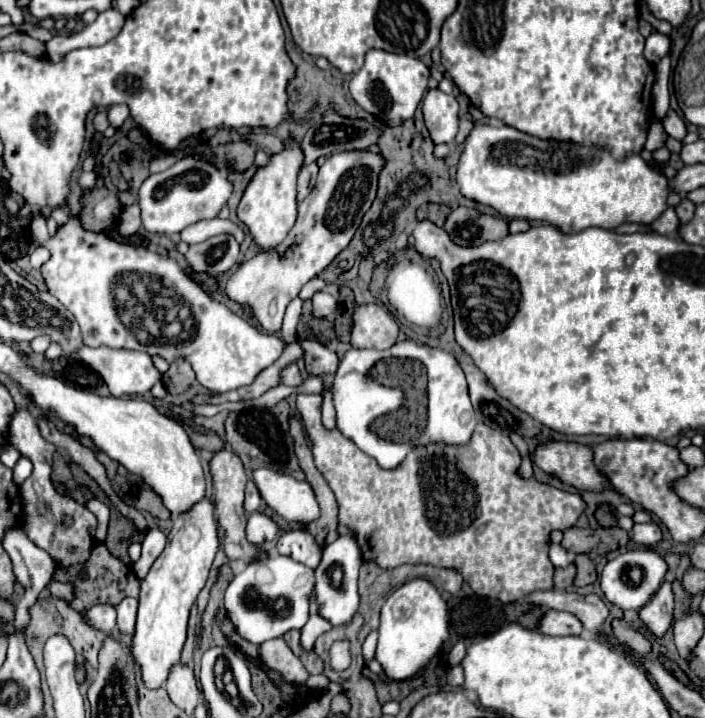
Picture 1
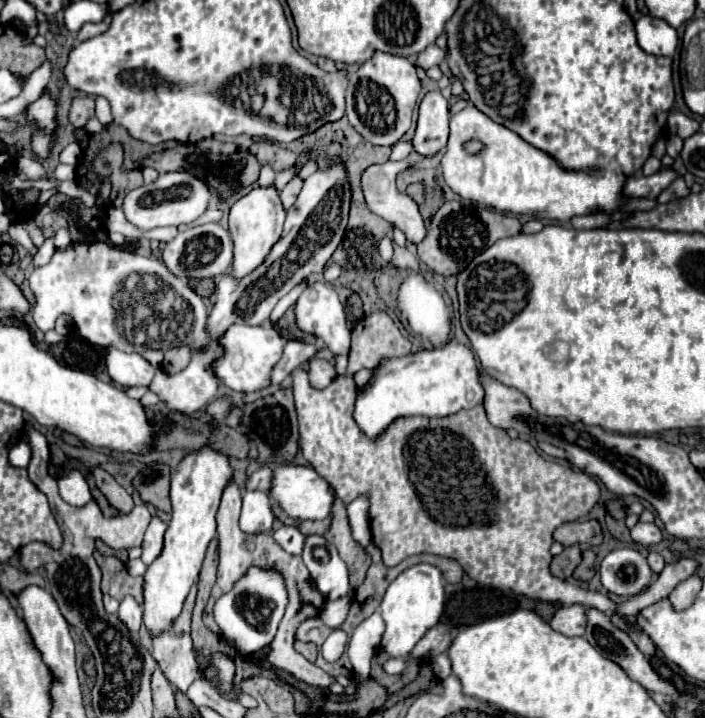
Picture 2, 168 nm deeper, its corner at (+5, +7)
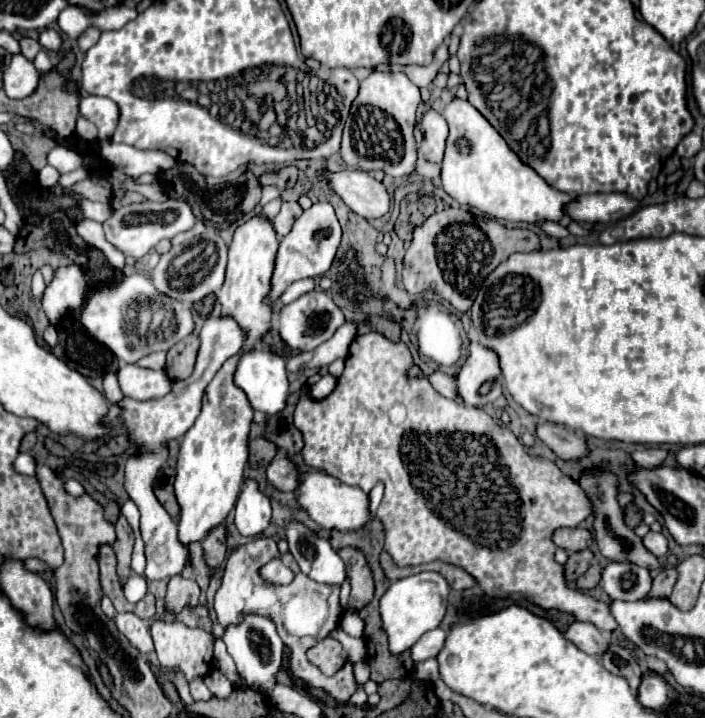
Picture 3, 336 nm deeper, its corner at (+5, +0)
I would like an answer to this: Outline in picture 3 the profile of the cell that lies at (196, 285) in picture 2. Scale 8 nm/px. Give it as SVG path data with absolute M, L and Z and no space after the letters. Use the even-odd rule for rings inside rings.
M210 294L210 296L206 296L202 302L194 304L194 310L196 310L196 312L202 316L202 318L206 318L206 316L212 312L214 302L216 302L216 296L214 296L214 294Z

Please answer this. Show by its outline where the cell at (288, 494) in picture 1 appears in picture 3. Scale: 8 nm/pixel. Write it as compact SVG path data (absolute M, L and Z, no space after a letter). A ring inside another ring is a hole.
M306 472L300 476L300 486L298 486L298 502L300 506L310 514L312 520L316 520L322 528L336 528L342 532L350 530L360 530L368 522L372 522L372 512L370 512L370 500L368 494L356 486L348 486L340 482L334 476L328 476L324 472Z

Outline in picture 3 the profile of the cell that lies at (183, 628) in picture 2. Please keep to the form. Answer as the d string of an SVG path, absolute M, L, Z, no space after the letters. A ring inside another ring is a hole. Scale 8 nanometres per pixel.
M172 576L168 582L166 608L180 612L184 606L196 606L200 598L200 588L194 580L186 580L182 576Z

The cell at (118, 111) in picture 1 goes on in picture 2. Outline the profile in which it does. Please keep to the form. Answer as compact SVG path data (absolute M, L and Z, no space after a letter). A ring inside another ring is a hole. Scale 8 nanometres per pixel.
M96 97L96 117L102 125L112 123L112 113L110 113L110 105L104 97Z

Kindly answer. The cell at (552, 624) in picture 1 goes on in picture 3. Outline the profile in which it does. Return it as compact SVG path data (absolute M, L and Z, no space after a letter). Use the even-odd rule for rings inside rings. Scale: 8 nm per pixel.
M588 622L570 624L570 628L568 628L568 632L564 636L570 642L574 642L582 652L586 652L590 656L600 658L600 652L604 652L604 648L608 648L606 636L594 624L588 624Z

